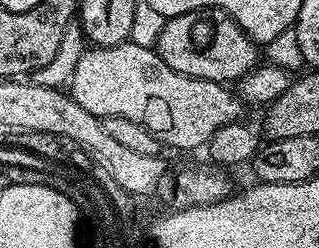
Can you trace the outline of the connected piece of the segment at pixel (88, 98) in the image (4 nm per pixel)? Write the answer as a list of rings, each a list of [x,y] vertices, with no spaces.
[[[133,42],[113,47],[92,46],[71,71],[69,94],[89,113],[100,117],[125,117],[150,131],[160,144],[179,151],[206,148],[207,142],[225,125],[240,118],[241,103],[230,86],[169,69],[158,50]]]

